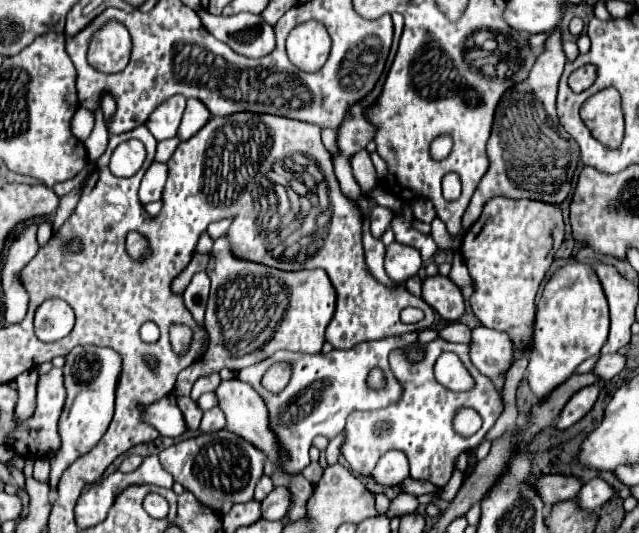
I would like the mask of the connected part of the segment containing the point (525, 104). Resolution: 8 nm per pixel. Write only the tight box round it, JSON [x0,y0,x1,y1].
[462,28,580,232]

